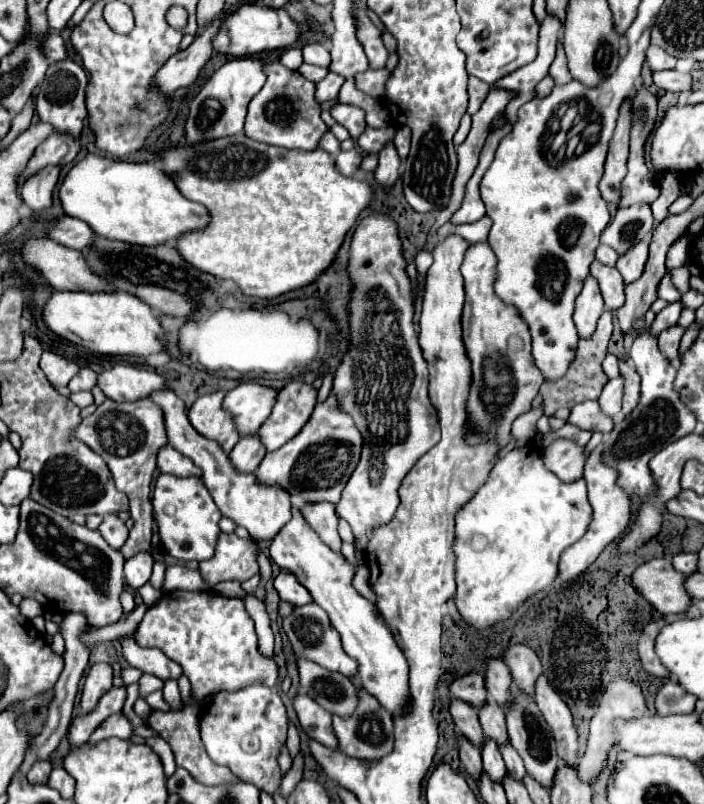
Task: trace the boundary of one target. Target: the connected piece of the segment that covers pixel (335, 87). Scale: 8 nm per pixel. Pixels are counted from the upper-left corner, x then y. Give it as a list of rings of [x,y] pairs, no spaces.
[[[328,72],[328,76],[316,84],[316,102],[334,100],[338,96],[340,86],[342,86],[342,76]]]

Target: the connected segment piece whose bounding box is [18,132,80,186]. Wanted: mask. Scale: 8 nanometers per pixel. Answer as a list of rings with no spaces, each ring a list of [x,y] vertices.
[[[52,132],[32,154],[26,170],[18,176],[18,186],[22,186],[30,176],[38,174],[46,166],[66,166],[70,164],[80,150],[80,142],[68,134]]]

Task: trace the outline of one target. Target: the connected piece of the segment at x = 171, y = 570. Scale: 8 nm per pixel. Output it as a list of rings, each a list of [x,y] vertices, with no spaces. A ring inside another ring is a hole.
[[[168,566],[164,576],[164,590],[206,590],[206,582],[202,580],[198,570],[190,570],[184,566]]]

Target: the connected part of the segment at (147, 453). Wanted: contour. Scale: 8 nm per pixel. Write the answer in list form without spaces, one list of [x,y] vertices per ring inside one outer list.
[[[140,398],[136,402],[114,402],[104,400],[94,414],[82,420],[74,436],[80,442],[86,442],[96,454],[104,458],[108,464],[116,486],[130,500],[130,516],[134,518],[134,528],[130,530],[128,540],[120,548],[124,560],[132,558],[138,552],[150,552],[150,536],[152,536],[152,504],[150,504],[150,482],[156,470],[156,454],[168,442],[164,430],[162,410],[150,400]]]

